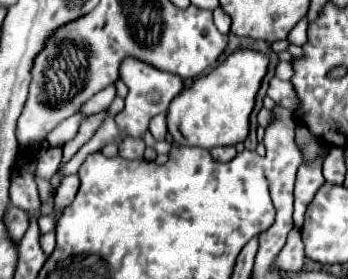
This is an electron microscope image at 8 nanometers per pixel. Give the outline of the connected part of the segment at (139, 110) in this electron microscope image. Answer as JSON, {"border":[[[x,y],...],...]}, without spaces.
{"border":[[[124,58],[122,64],[120,64],[120,78],[124,80],[124,84],[128,86],[128,96],[126,96],[126,106],[122,112],[118,112],[116,116],[110,116],[104,120],[102,128],[50,178],[50,184],[52,184],[52,194],[48,198],[48,202],[44,202],[40,206],[40,212],[42,216],[50,216],[54,212],[54,192],[58,188],[58,184],[62,182],[64,176],[70,176],[70,174],[76,174],[78,168],[82,166],[82,162],[86,160],[88,154],[96,152],[96,150],[102,150],[102,146],[106,144],[120,144],[126,136],[134,136],[134,138],[142,138],[142,134],[148,130],[148,122],[160,114],[160,112],[166,112],[168,110],[168,104],[172,102],[172,98],[182,92],[184,84],[182,84],[182,78],[176,76],[176,74],[170,74],[170,72],[164,72],[164,70],[158,70],[142,60],[136,60],[136,58]]]}

